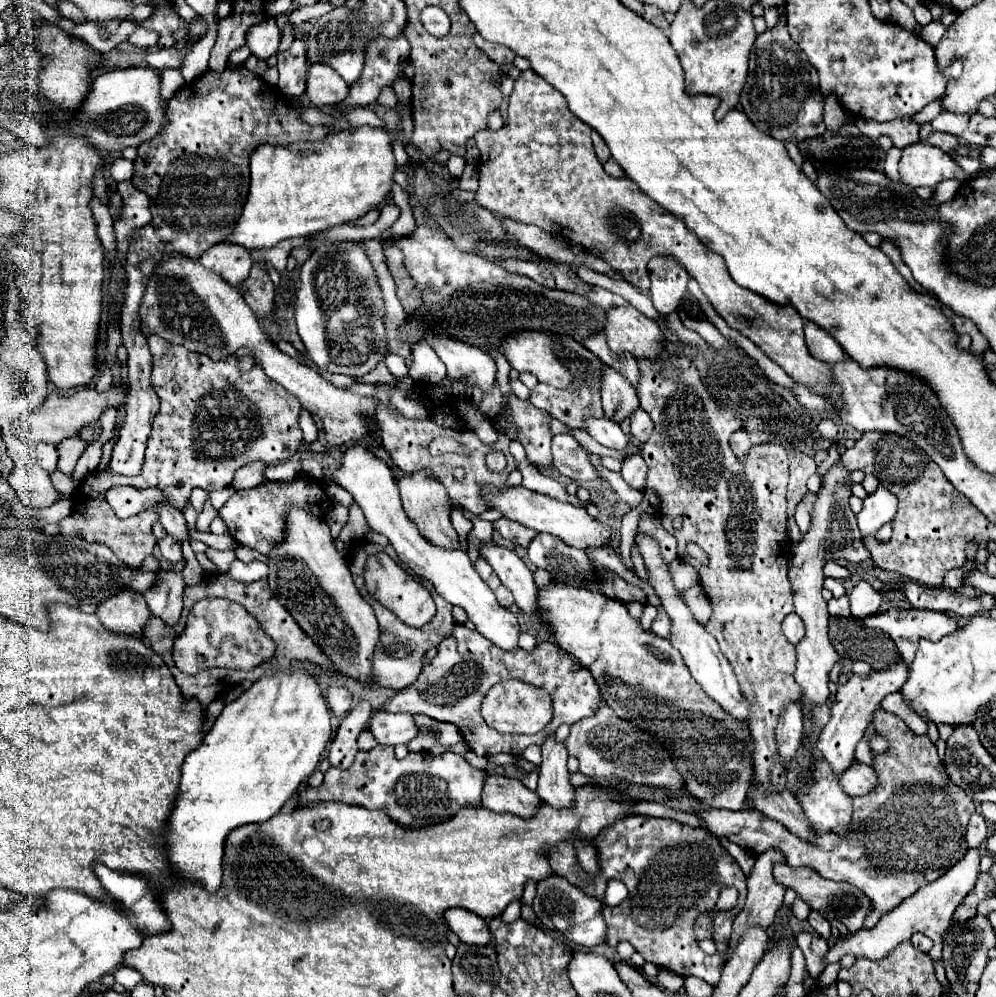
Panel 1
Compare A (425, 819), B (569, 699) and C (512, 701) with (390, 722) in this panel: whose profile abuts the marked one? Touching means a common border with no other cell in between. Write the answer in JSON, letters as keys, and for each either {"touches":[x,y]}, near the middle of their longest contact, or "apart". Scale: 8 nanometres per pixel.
{"A":{"touches":[386,745]},"B":{"touches":[395,712]},"C":"apart"}

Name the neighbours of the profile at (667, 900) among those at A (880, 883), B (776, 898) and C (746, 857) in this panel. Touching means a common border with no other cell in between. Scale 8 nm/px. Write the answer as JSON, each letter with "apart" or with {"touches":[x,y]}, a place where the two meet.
{"A":{"touches":[709,831]},"B":{"touches":[730,936]},"C":{"touches":[731,855]}}

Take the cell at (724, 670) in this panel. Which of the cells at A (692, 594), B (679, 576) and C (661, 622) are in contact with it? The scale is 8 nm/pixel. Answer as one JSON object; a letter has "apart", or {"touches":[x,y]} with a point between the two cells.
{"A":{"touches":[690,610]},"B":{"touches":[671,579]},"C":{"touches":[671,622]}}

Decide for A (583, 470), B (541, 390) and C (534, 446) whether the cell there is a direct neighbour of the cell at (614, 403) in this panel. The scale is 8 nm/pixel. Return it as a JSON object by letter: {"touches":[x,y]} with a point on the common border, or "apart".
{"A":"apart","B":{"touches":[601,404]},"C":"apart"}

